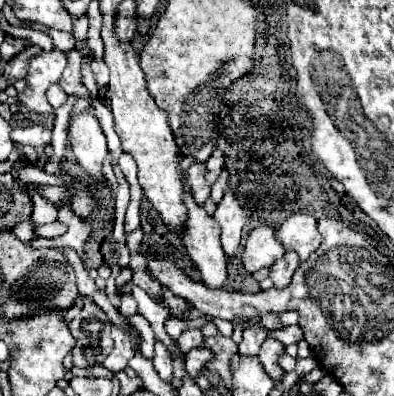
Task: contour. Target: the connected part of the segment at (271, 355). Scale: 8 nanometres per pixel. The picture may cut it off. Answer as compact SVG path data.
M266 338L264 344L260 346L260 352L258 352L258 358L266 370L266 374L272 378L272 380L280 380L284 376L284 372L280 370L278 366L278 356L282 354L284 350L284 344L280 340L274 340L274 338Z

